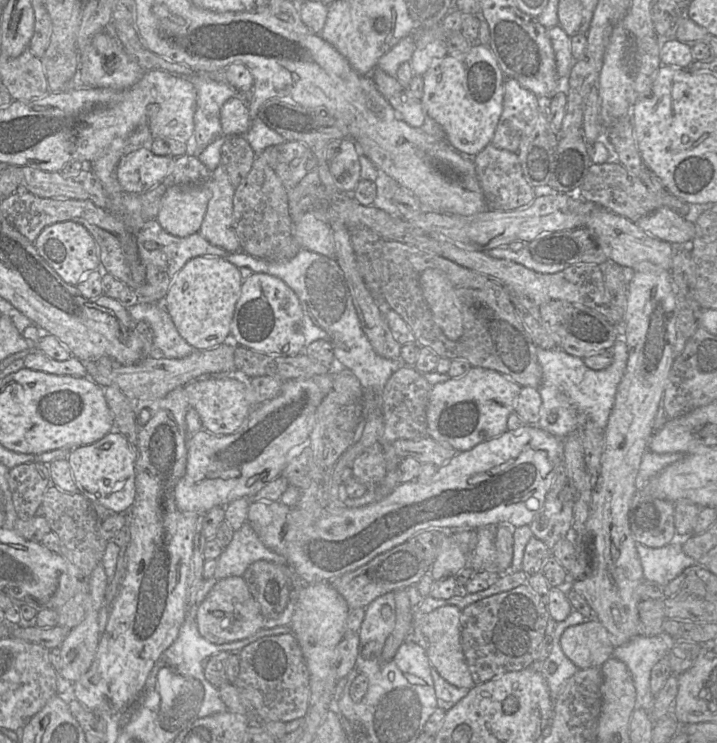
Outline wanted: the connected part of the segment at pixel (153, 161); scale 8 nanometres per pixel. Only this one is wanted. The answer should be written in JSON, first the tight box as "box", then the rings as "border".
{"box":[116,147,174,193],"border":[[[141,147],[120,160],[116,170],[117,180],[125,193],[144,193],[166,178],[174,158],[157,156],[148,147]]]}

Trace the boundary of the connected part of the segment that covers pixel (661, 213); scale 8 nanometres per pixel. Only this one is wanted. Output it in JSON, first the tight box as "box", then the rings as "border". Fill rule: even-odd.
{"box":[635,206,695,247],"border":[[[666,206],[641,217],[635,223],[650,236],[676,247],[687,246],[695,235],[695,223]]]}

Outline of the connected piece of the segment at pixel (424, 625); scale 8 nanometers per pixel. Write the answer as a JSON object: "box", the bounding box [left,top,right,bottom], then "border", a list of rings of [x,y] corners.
{"box":[415,605,476,689],"border":[[[446,605],[428,614],[415,612],[415,621],[426,638],[425,650],[432,669],[453,686],[471,689],[476,684],[473,682],[461,646],[461,611],[455,605]]]}

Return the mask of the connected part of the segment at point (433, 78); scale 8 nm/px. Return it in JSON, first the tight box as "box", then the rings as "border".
{"box":[421,43,506,156],"border":[[[475,43],[466,52],[434,61],[423,75],[421,103],[444,129],[446,141],[452,148],[462,155],[476,156],[492,142],[503,111],[506,79],[489,46]]]}

